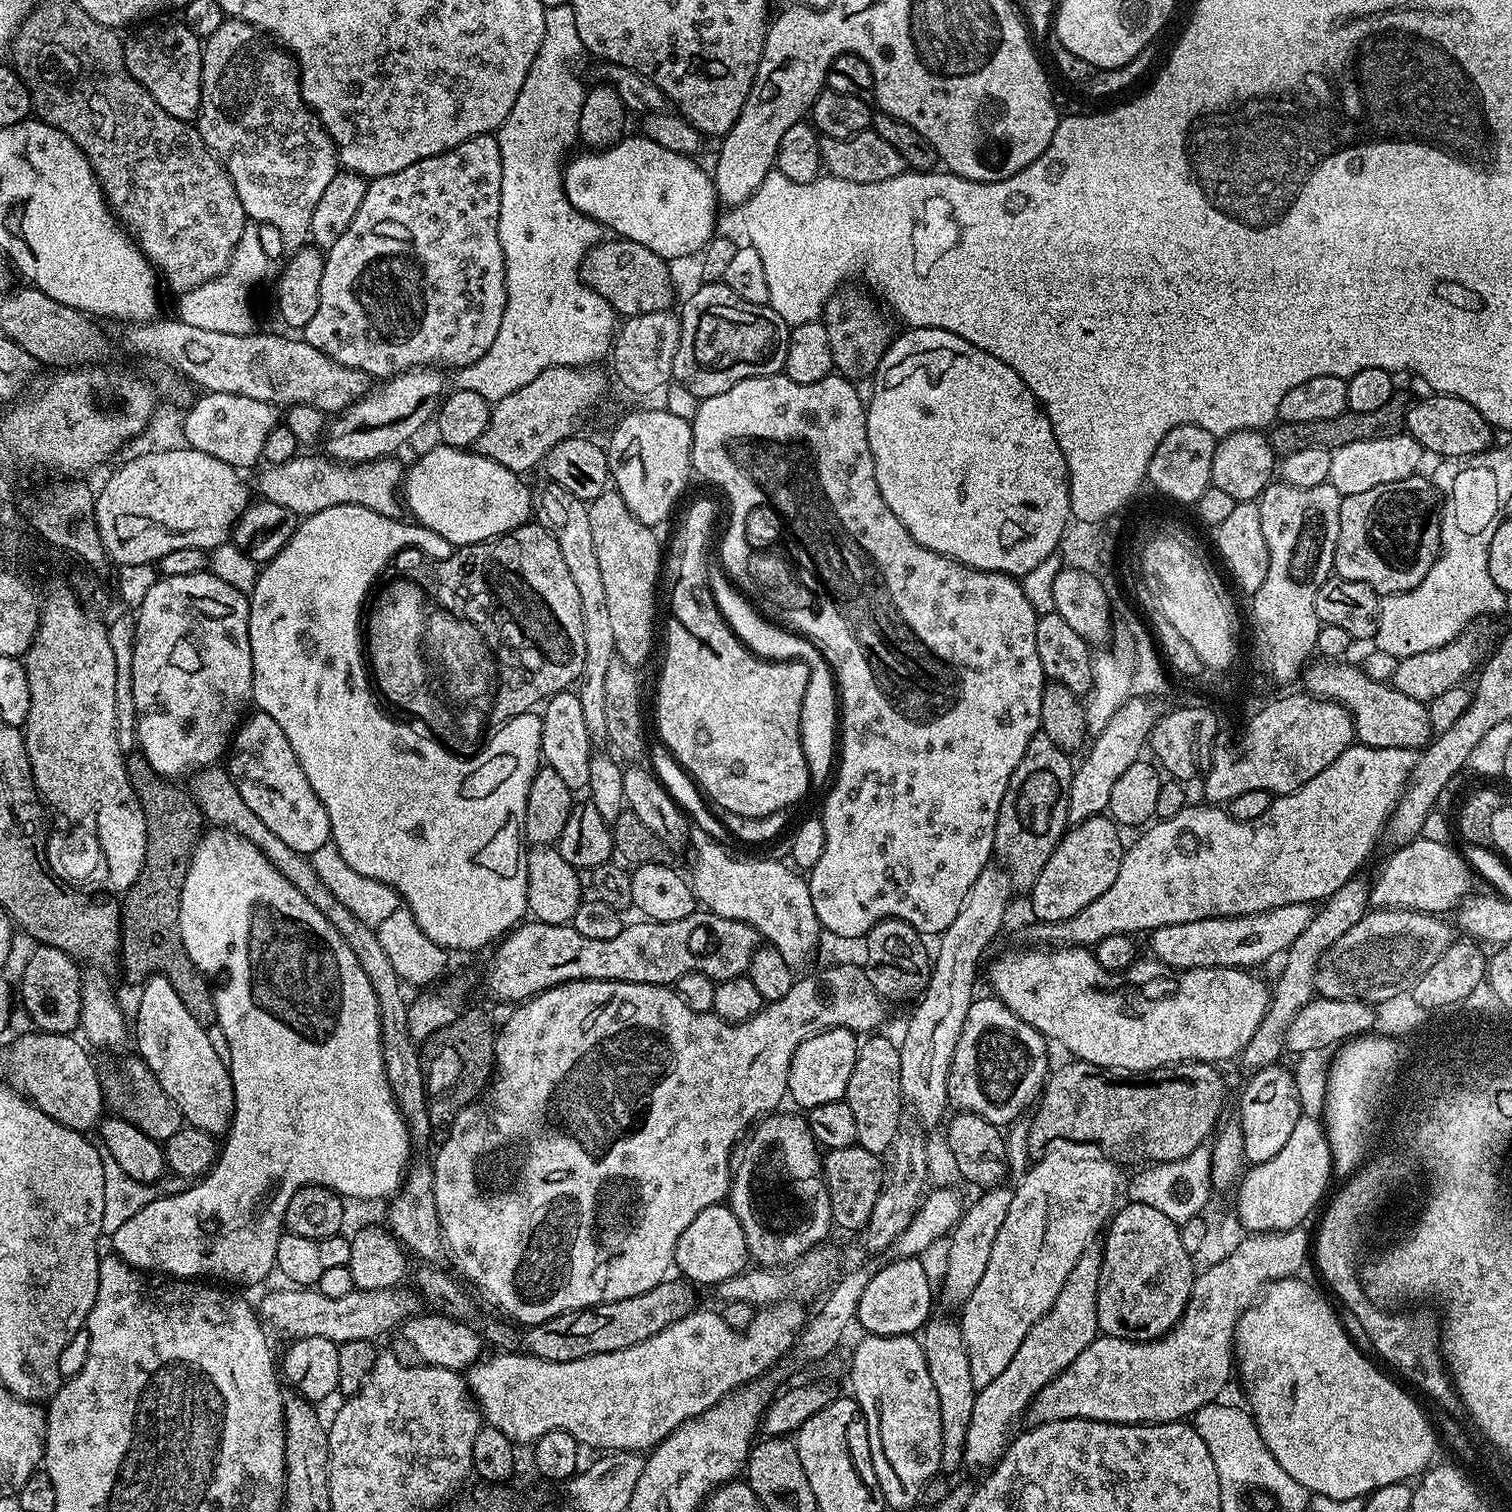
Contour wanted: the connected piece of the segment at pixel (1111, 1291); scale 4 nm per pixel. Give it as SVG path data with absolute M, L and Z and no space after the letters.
M1128 1202L1119 1212L1107 1225L1100 1254L1104 1263L1098 1274L1100 1330L1123 1340L1159 1340L1175 1328L1190 1298L1194 1256L1182 1246L1177 1221L1166 1218L1162 1210Z

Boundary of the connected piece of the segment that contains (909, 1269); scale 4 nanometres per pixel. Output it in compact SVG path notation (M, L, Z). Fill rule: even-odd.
M892 1258L885 1268L869 1275L858 1302L856 1320L869 1336L910 1336L919 1333L933 1315L932 1284L923 1259Z

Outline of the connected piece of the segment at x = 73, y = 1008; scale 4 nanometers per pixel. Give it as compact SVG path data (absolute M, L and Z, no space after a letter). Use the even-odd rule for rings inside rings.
M45 944L33 947L32 957L24 964L24 973L20 976L20 988L18 984L18 1000L24 1003L24 1012L36 1023L35 1027L41 1032L50 1034L62 1034L67 1036L75 1033L80 1026L80 986L82 975L76 967L77 961L67 956L62 950L51 948Z

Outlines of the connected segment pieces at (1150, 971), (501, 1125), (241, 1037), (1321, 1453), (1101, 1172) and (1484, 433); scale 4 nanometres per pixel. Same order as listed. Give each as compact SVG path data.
M1028 946L1025 952L1008 952L1000 956L988 968L988 984L993 988L995 999L1000 1000L1022 1022L1026 1022L1034 1030L1038 1030L1049 1041L1061 1044L1069 1053L1069 1057L1084 1060L1087 1064L1103 1068L1121 1068L1135 1072L1149 1072L1155 1068L1168 1068L1171 1064L1185 1064L1197 1060L1203 1064L1219 1065L1220 1060L1228 1060L1231 1056L1239 1057L1258 1030L1259 1023L1267 1014L1270 1001L1270 988L1264 985L1251 971L1243 968L1186 968L1177 970L1169 964L1155 958L1137 959L1125 972L1107 972L1098 962L1095 951L1087 948L1070 948L1067 946Z
M857 963L836 964L817 976L797 979L786 998L765 1003L761 1012L741 1024L731 1024L713 1011L690 1010L675 987L621 980L571 980L569 984L548 988L513 1007L516 1009L509 1014L504 1025L499 1025L496 1033L495 1069L490 1083L479 1099L456 1115L456 1120L447 1129L444 1145L436 1152L436 1160L431 1161L438 1222L447 1255L456 1263L455 1271L469 1285L477 1284L520 1326L541 1324L563 1312L618 1302L654 1290L654 1286L669 1279L671 1272L668 1271L673 1271L682 1230L686 1230L706 1206L719 1204L727 1197L732 1186L734 1153L742 1137L761 1118L775 1113L783 1105L780 1103L786 1100L794 1050L798 1050L806 1038L814 1038L814 1034L822 1034L831 1028L849 1028L857 1034L875 1033L884 1020L884 1004L863 967Z
M209 827L192 849L192 863L188 865L188 873L180 895L180 937L186 954L194 962L197 970L209 978L220 976L224 972L224 981L213 991L216 1007L216 1024L226 1034L230 1056L226 1061L228 1073L232 1075L234 1086L234 1114L232 1124L222 1140L218 1159L203 1177L188 1186L182 1193L172 1195L160 1194L149 1205L142 1207L138 1214L122 1223L122 1226L111 1229L111 1251L127 1262L130 1267L141 1273L161 1272L164 1278L212 1278L233 1280L236 1284L256 1284L268 1275L273 1275L276 1267L276 1251L278 1238L282 1235L286 1206L290 1206L290 1198L299 1188L308 1184L326 1186L334 1190L341 1198L352 1200L384 1200L396 1195L404 1182L404 1174L408 1170L410 1157L413 1155L414 1141L408 1134L408 1124L396 1104L392 1087L386 1074L384 1055L382 1054L382 1038L380 1037L380 1010L378 998L374 994L374 986L370 986L370 978L358 966L358 958L354 958L354 950L346 946L346 938L338 934L338 930L314 906L306 902L304 895L274 867L246 838L228 828Z
M1289 1278L1287 1280L1273 1280L1267 1288L1264 1289L1262 1295L1257 1299L1254 1310L1249 1310L1243 1312L1240 1315L1239 1320L1236 1321L1236 1339L1234 1341L1234 1356L1238 1361L1238 1376L1241 1376L1244 1379L1244 1392L1248 1395L1248 1404L1247 1407L1252 1413L1252 1419L1255 1420L1258 1430L1260 1431L1260 1437L1262 1442L1266 1442L1266 1446L1270 1450L1270 1454L1274 1454L1274 1458L1278 1462L1278 1466L1282 1466L1282 1470L1286 1470L1286 1474L1290 1474L1290 1478L1294 1478L1294 1482L1302 1482L1302 1486L1306 1486L1306 1490L1310 1493L1316 1493L1318 1495L1325 1495L1329 1498L1334 1499L1358 1499L1367 1497L1369 1494L1376 1491L1376 1489L1381 1488L1382 1486L1390 1486L1391 1484L1403 1484L1405 1482L1411 1481L1411 1476L1413 1478L1419 1477L1421 1473L1425 1471L1433 1463L1432 1455L1436 1452L1436 1446L1438 1447L1438 1433L1437 1429L1433 1427L1430 1423L1429 1417L1426 1415L1424 1417L1424 1412L1387 1376L1384 1372L1379 1372L1370 1361L1367 1360L1365 1353L1359 1350L1355 1344L1352 1343L1351 1337L1348 1336L1347 1330L1344 1329L1341 1324L1341 1317L1338 1315L1338 1312L1331 1308L1328 1305L1328 1300L1324 1296L1319 1296L1306 1281L1300 1280L1301 1278Z
M1054 1156L1035 1161L1028 1171L1015 1181L1016 1184L1012 1188L1010 1198L1010 1210L1006 1213L1006 1219L1002 1221L1002 1230L998 1230L998 1238L994 1238L994 1250L990 1250L990 1262L986 1262L986 1274L982 1274L978 1286L974 1286L974 1294L970 1294L968 1301L962 1305L961 1312L964 1313L958 1316L958 1323L966 1342L966 1354L970 1358L970 1378L974 1378L974 1386L978 1390L990 1386L990 1382L994 1382L994 1378L998 1378L998 1374L1002 1374L1002 1370L1006 1370L1006 1366L1010 1366L1010 1358L1014 1358L1018 1346L1022 1346L1022 1338L1026 1338L1026 1334L1030 1334L1030 1326L1034 1326L1034 1322L1038 1322L1038 1318L1042 1318L1052 1309L1054 1298L1058 1298L1058 1290L1062 1290L1062 1282L1066 1282L1070 1270L1074 1270L1074 1262L1078 1262L1078 1258L1082 1258L1085 1250L1095 1241L1092 1239L1096 1235L1098 1235L1097 1237L1101 1235L1102 1229L1109 1223L1114 1212L1112 1203L1115 1202L1116 1191L1120 1188L1120 1172L1115 1168L1117 1165L1111 1159L1075 1160L1072 1156Z
M1428 394L1425 400L1409 403L1408 413L1404 416L1404 428L1407 435L1413 436L1425 453L1432 452L1436 458L1455 458L1457 456L1473 456L1479 452L1487 452L1493 447L1494 429L1487 424L1470 406L1470 402L1460 400L1456 396L1442 396L1439 394Z

